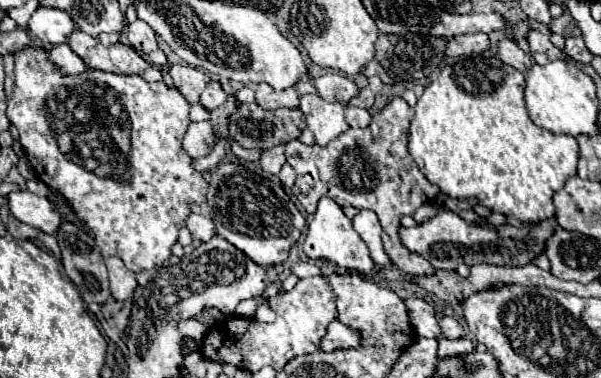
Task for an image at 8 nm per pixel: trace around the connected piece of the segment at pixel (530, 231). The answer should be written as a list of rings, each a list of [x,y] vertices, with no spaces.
[[[440,211],[430,221],[420,223],[412,229],[402,227],[400,237],[402,237],[402,243],[410,251],[422,255],[438,269],[448,269],[448,265],[454,269],[460,263],[466,263],[470,267],[478,265],[478,263],[524,267],[524,265],[530,265],[540,253],[544,253],[544,245],[546,245],[548,237],[552,237],[556,227],[558,227],[556,217],[538,221],[534,225],[522,225],[522,227],[512,227],[508,223],[504,223],[500,227],[492,227],[486,221],[466,225],[464,219],[460,219],[456,213]]]

